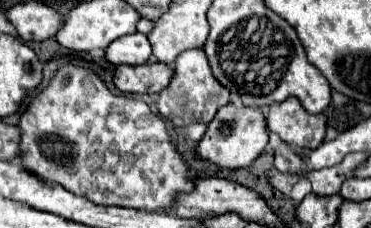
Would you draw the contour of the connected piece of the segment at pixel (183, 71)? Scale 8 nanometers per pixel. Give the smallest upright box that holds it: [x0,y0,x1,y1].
[157,49,229,127]

